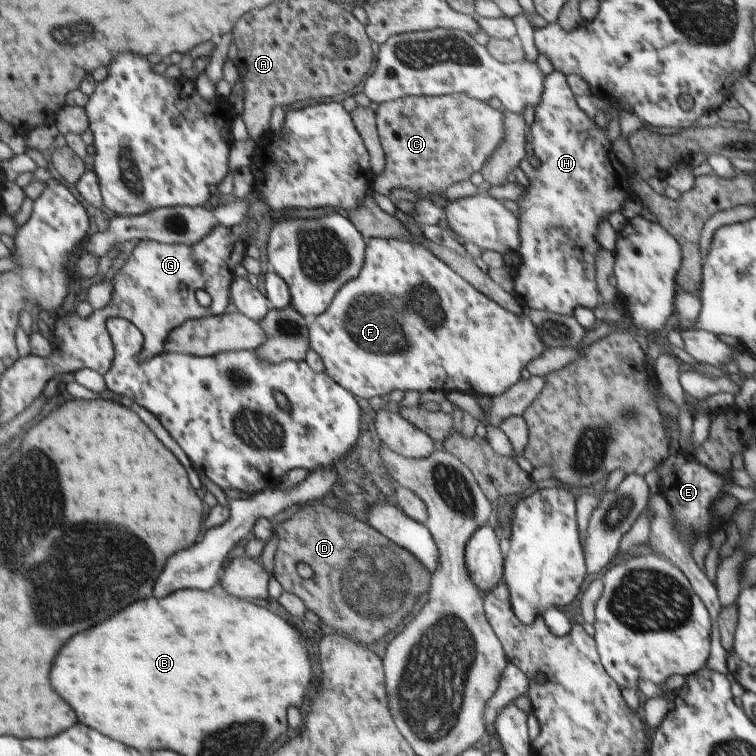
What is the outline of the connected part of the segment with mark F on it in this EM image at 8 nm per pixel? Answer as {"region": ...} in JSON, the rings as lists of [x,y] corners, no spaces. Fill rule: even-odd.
{"region":[[[372,237],[368,240],[368,264],[364,264],[364,272],[360,271],[360,276],[357,276],[356,280],[352,279],[352,284],[344,284],[344,292],[340,292],[340,296],[336,296],[336,304],[331,304],[322,315],[314,318],[308,334],[310,348],[322,358],[324,370],[328,376],[331,376],[336,384],[343,385],[345,389],[348,389],[348,392],[364,398],[364,400],[368,400],[372,396],[390,394],[392,390],[400,390],[400,392],[416,390],[421,393],[432,390],[443,391],[445,394],[456,391],[477,396],[500,396],[519,382],[520,371],[525,368],[526,364],[538,356],[542,356],[546,350],[546,344],[542,344],[542,340],[538,338],[536,326],[532,324],[532,320],[528,318],[526,312],[522,315],[508,312],[506,308],[502,308],[497,302],[478,292],[477,288],[470,286],[464,278],[458,276],[454,270],[450,270],[440,258],[436,258],[420,242],[412,244],[412,242],[395,238]]]}

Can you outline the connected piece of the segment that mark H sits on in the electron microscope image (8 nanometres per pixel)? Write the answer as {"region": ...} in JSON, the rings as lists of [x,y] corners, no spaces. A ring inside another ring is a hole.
{"region":[[[554,70],[546,76],[543,96],[535,108],[535,119],[531,126],[531,135],[527,136],[528,160],[524,159],[519,167],[528,177],[529,186],[518,198],[520,212],[520,246],[515,254],[519,257],[519,267],[511,268],[514,281],[513,294],[525,309],[550,311],[559,315],[574,317],[576,307],[594,310],[598,306],[598,290],[594,282],[594,256],[599,252],[596,232],[600,232],[600,220],[615,212],[622,214],[626,200],[636,200],[632,190],[628,169],[624,168],[612,152],[608,132],[588,118],[578,104],[575,93],[567,86],[567,76]],[[532,158],[538,160],[538,166],[532,164]]]}

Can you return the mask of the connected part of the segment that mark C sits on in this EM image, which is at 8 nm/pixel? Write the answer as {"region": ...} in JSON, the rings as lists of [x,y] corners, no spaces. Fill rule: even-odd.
{"region":[[[466,94],[442,96],[406,96],[387,103],[381,103],[377,116],[377,132],[386,156],[386,168],[372,186],[376,192],[390,196],[392,188],[412,190],[420,199],[445,196],[446,188],[456,182],[468,180],[474,172],[481,172],[504,139],[504,113]]]}

